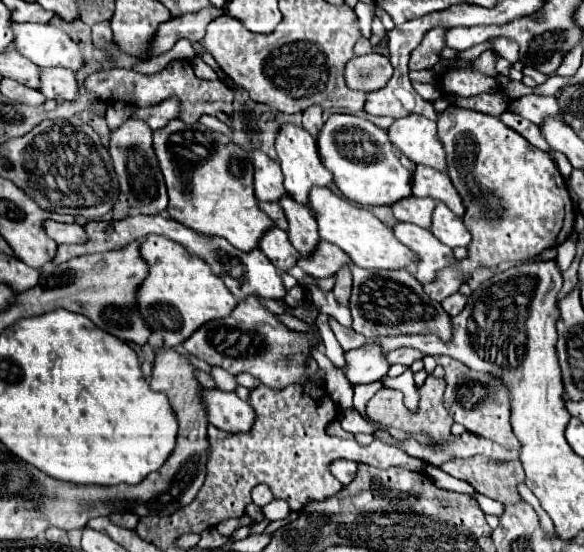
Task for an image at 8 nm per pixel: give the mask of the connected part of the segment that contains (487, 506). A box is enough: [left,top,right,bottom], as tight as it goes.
[476,495,504,517]

